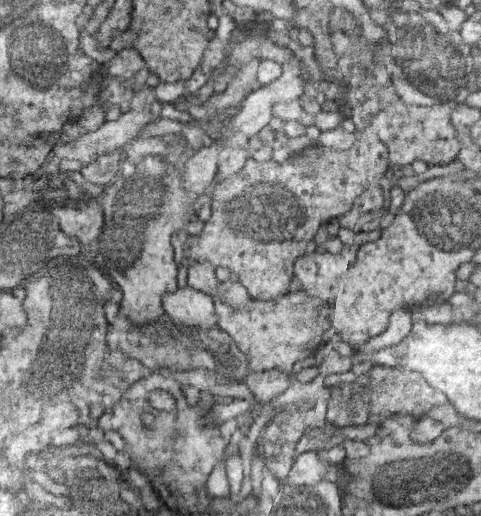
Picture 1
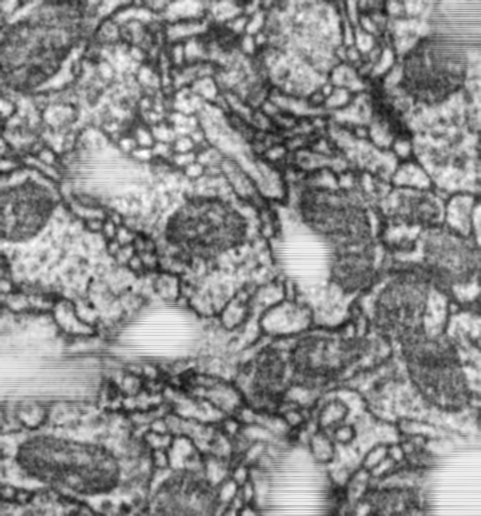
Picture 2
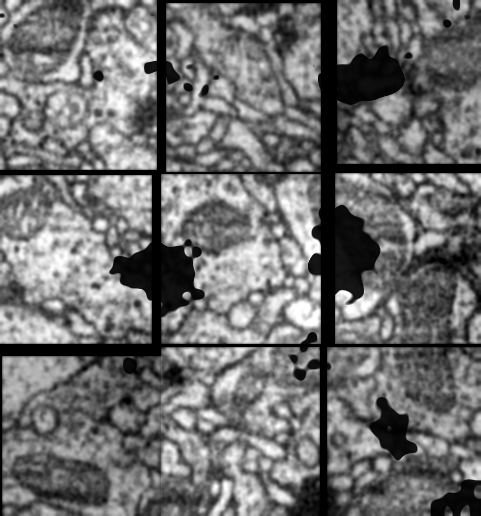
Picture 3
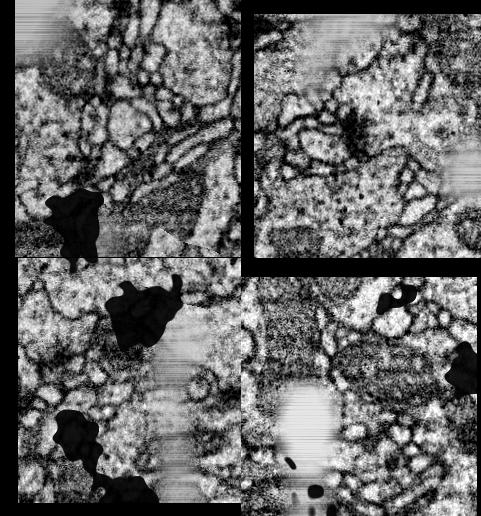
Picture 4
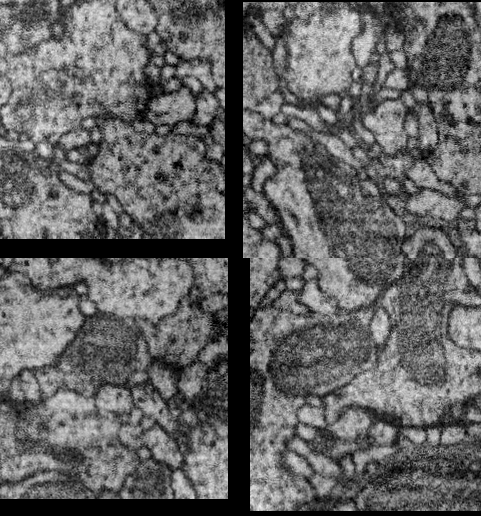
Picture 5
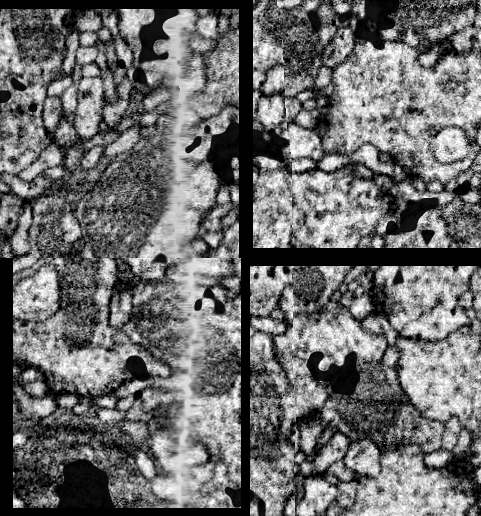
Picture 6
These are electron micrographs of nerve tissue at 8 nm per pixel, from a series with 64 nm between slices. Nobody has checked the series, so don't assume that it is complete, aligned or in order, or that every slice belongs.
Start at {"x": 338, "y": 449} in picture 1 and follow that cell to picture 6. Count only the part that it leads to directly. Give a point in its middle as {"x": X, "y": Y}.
{"x": 347, "y": 490}

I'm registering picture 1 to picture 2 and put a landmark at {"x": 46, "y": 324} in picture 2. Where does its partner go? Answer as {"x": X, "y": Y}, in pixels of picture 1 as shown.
{"x": 418, "y": 336}

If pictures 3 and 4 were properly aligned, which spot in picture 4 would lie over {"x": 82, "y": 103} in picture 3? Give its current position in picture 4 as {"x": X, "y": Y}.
{"x": 423, "y": 125}

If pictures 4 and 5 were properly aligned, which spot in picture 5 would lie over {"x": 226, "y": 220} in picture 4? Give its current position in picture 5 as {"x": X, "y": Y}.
{"x": 286, "y": 217}

